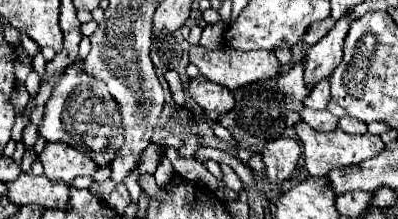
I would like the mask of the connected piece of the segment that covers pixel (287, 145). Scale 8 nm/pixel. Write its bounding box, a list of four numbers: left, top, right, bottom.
[261,137,301,183]

